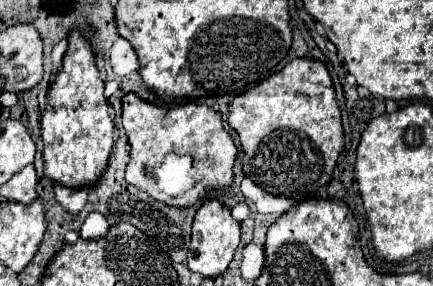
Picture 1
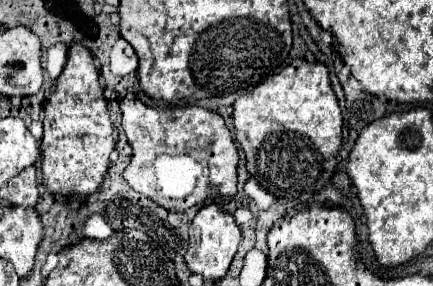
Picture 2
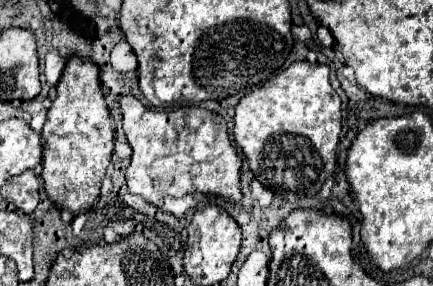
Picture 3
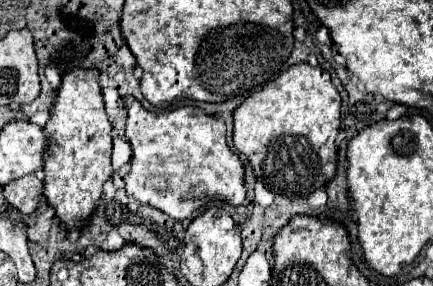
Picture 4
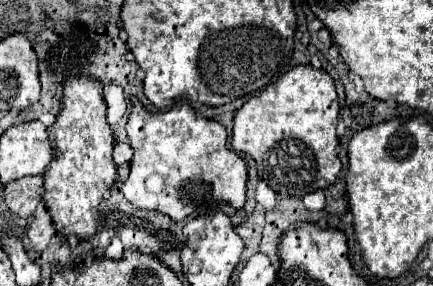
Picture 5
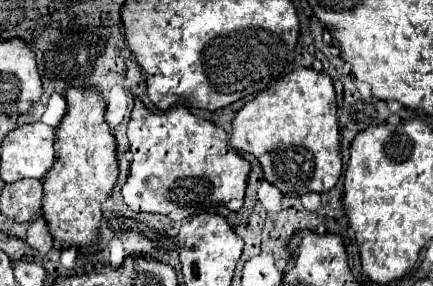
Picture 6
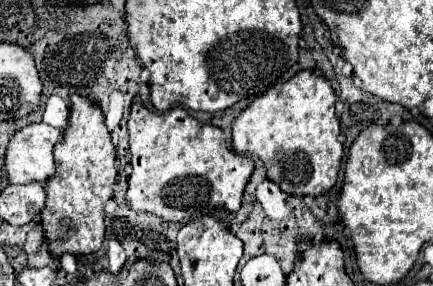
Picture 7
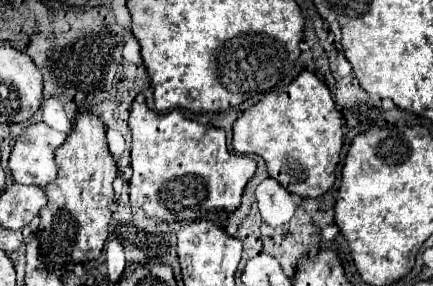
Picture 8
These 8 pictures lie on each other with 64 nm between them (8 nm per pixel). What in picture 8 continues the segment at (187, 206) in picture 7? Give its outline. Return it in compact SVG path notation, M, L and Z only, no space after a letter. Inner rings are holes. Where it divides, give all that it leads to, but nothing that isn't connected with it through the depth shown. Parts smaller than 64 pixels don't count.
M138 94L132 102L132 110L130 110L130 120L128 120L128 126L132 130L132 160L130 160L130 166L132 166L132 178L130 178L130 206L134 208L142 208L146 212L146 216L152 216L152 218L158 218L158 220L164 220L164 222L192 222L192 220L200 220L206 216L206 212L212 212L216 208L224 208L224 210L230 210L234 212L238 206L240 206L240 198L242 198L242 192L244 192L244 186L246 182L254 176L256 172L256 162L250 158L250 156L242 156L242 154L234 154L228 150L228 144L226 144L226 134L222 128L214 128L214 126L208 126L208 124L200 124L196 120L190 120L188 116L182 114L182 110L172 110L172 112L154 112L146 106L144 102L144 96Z

